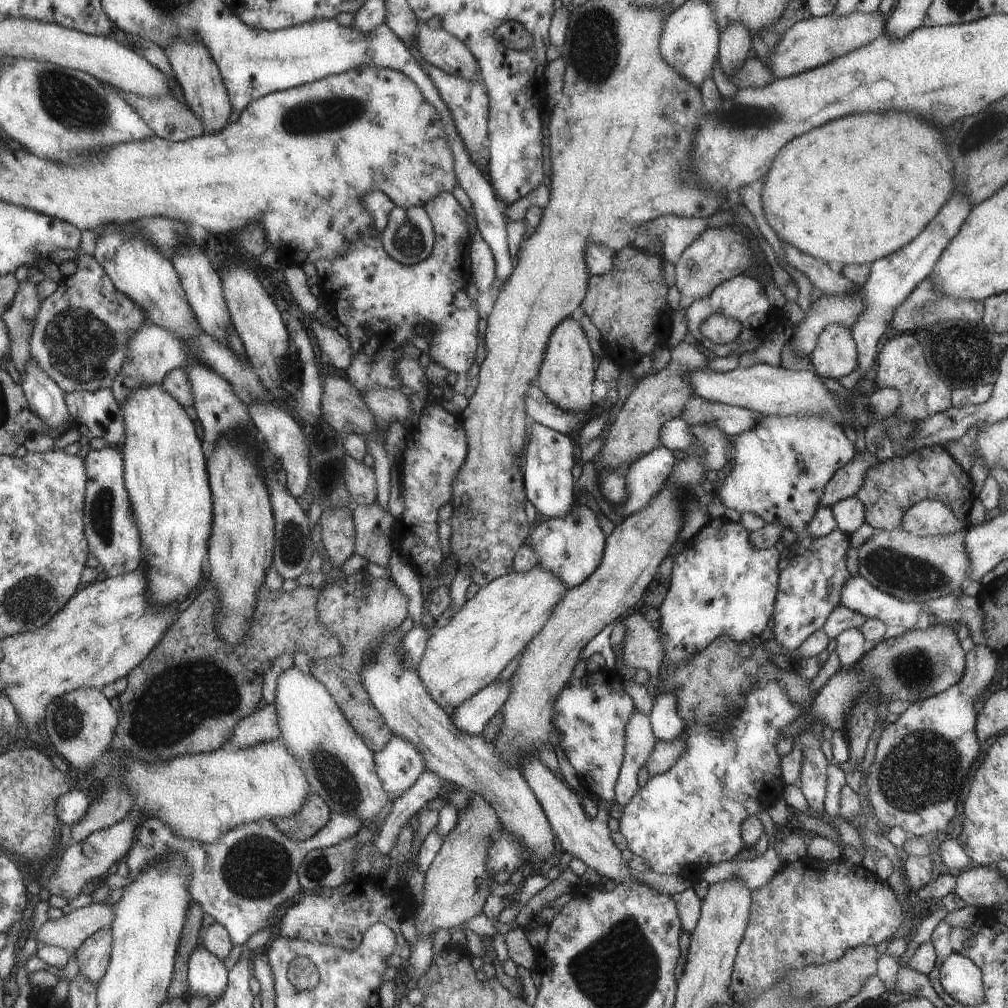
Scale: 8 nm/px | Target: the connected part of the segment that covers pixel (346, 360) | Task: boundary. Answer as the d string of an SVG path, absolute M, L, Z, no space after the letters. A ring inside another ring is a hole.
M313 318L309 324L316 334L321 351L328 355L329 363L340 370L347 370L350 362L353 361L353 350L349 338L342 336L334 328L320 324L318 320L315 321Z

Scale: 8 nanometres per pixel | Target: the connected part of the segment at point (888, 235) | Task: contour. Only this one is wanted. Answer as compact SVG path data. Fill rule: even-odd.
M890 112L890 114L852 114L852 116L844 116L838 120L832 120L824 126L813 128L800 137L793 138L788 144L777 154L776 160L772 164L772 168L764 177L765 180L757 190L761 194L762 206L768 224L774 229L779 240L788 242L790 246L796 246L798 250L802 250L814 258L823 260L824 262L838 262L846 266L848 264L864 264L873 263L879 258L888 256L903 246L912 242L929 225L929 222L937 216L937 213L944 207L944 204L950 199L952 192L952 164L946 158L946 154L942 154L942 150L946 150L946 144L942 142L938 130L930 130L930 126L922 120L918 120L914 114L910 112ZM936 152L940 152L942 160L936 160Z

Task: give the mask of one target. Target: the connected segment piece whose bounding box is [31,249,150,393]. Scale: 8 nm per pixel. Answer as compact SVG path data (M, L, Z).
M84 249L79 251L77 262L80 264L80 270L74 276L67 276L59 282L58 292L43 301L38 324L32 336L32 358L36 358L38 364L45 368L67 393L98 392L102 388L113 388L118 374L126 364L128 338L132 339L134 333L150 324L141 306L116 286L102 262Z

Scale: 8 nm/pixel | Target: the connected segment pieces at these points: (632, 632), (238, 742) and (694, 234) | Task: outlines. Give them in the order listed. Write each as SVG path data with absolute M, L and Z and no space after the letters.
M634 609L620 620L626 628L624 654L622 654L624 665L621 668L647 670L650 678L645 686L648 692L656 697L660 662L664 658L662 634L658 629L652 628L651 622L646 620L638 609Z
M274 703L256 709L254 714L242 718L230 736L227 745L236 748L256 746L258 742L270 742L281 736L280 715Z
M661 216L653 221L640 224L633 233L633 239L640 232L658 234L663 244L662 256L675 265L684 249L706 230L706 220L702 218L678 218L678 216Z

